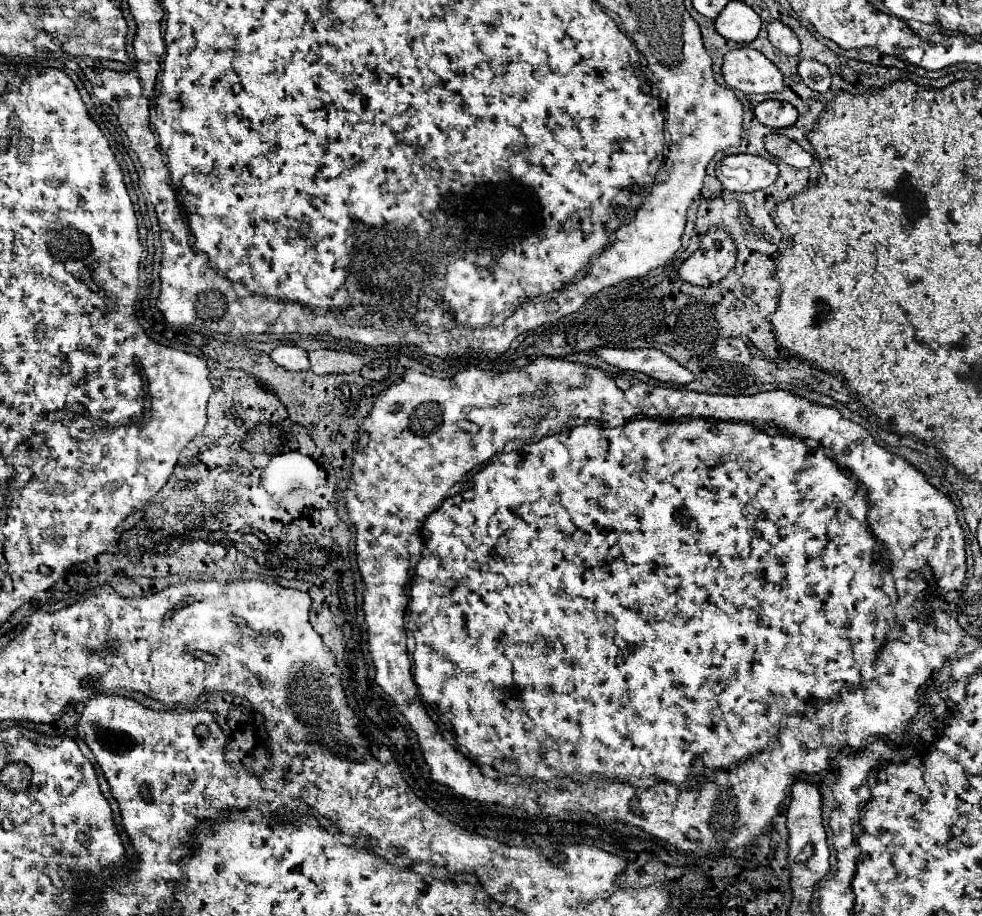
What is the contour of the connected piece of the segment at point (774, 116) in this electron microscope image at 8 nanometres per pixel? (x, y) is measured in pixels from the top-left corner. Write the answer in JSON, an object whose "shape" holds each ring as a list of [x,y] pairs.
{"shape":[[[765,100],[757,104],[755,116],[761,124],[769,128],[787,128],[797,122],[797,110],[789,102],[779,102],[779,100]]]}

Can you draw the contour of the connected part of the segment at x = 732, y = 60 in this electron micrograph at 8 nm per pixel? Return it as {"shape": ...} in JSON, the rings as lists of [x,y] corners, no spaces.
{"shape":[[[753,48],[727,52],[721,72],[731,88],[745,94],[769,94],[783,90],[783,74],[779,68]]]}

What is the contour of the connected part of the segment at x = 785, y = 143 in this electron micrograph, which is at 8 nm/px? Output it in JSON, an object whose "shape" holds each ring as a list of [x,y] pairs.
{"shape":[[[781,134],[765,136],[765,150],[795,168],[809,168],[813,164],[813,156],[809,152],[805,152],[799,144]]]}

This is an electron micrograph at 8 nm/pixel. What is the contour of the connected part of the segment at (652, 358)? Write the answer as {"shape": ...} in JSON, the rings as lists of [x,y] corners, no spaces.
{"shape":[[[599,348],[595,352],[601,360],[607,364],[613,364],[623,370],[643,372],[655,380],[661,382],[675,382],[679,386],[685,386],[695,380],[695,376],[677,364],[673,358],[663,354],[661,350],[623,350],[623,348]]]}

